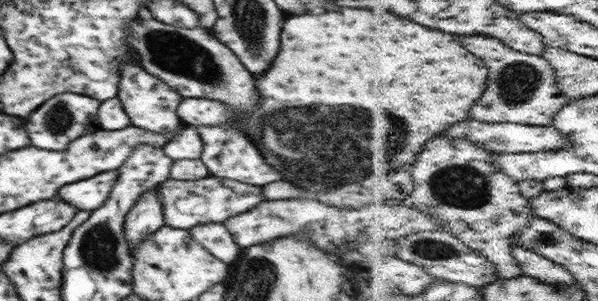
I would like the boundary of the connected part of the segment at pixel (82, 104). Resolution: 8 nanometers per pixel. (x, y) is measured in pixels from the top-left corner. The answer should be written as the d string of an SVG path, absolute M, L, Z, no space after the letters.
M64 92L47 99L37 107L27 118L25 127L28 129L30 144L40 149L62 151L76 139L90 135L101 129L97 116L101 101L87 95L74 92Z

